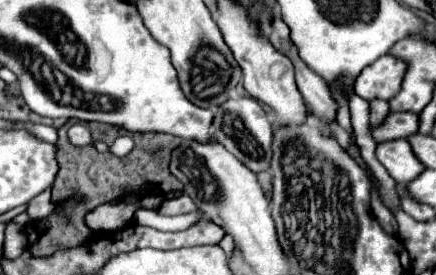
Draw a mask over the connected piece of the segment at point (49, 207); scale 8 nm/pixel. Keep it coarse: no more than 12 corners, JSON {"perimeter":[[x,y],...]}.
{"perimeter":[[47,192],[29,202],[29,216],[35,220],[51,216],[57,206]]}

